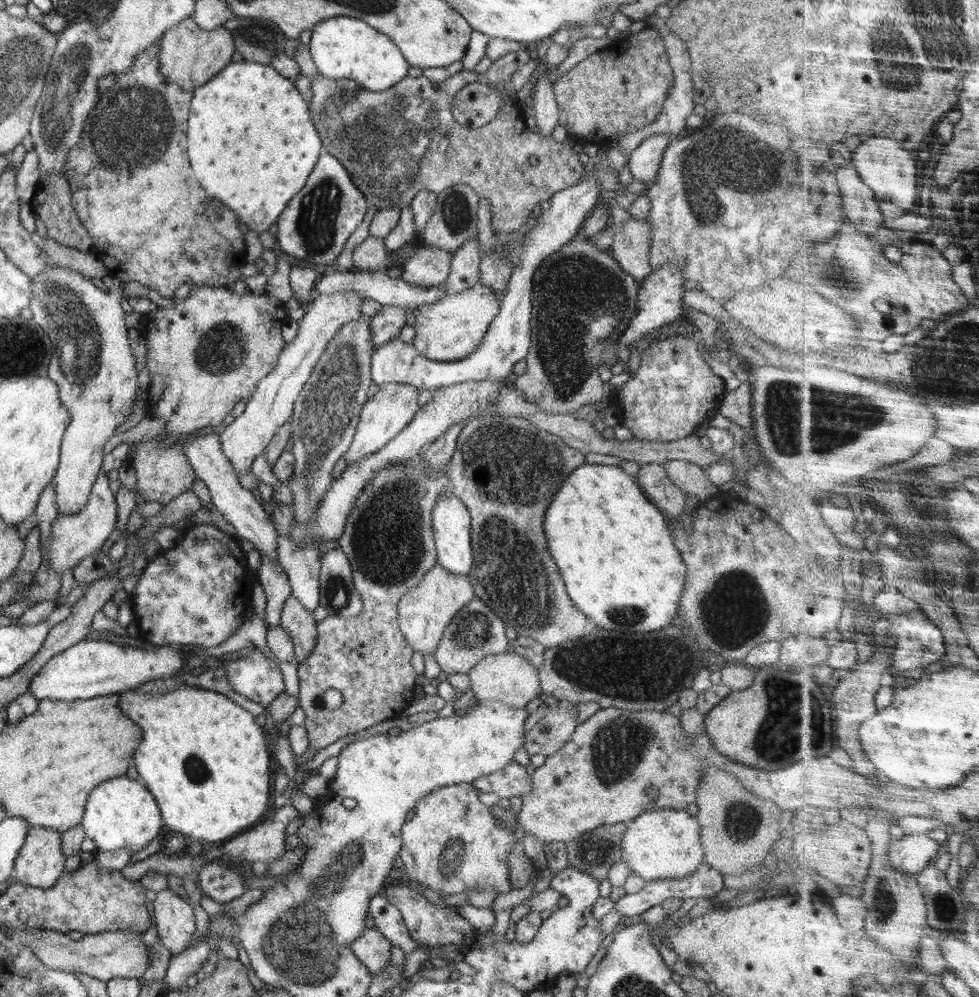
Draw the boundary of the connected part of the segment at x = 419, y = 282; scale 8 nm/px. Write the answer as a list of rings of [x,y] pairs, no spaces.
[[[425,246],[411,254],[402,264],[400,278],[412,286],[444,286],[451,269],[453,255],[447,250]]]

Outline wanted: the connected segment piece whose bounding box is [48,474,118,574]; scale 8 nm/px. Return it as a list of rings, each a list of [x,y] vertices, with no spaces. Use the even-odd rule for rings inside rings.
[[[99,474],[87,506],[78,514],[59,515],[53,522],[48,546],[48,560],[56,574],[63,574],[68,568],[76,566],[83,558],[96,552],[106,543],[110,534],[117,528],[117,506],[109,486],[107,474]]]

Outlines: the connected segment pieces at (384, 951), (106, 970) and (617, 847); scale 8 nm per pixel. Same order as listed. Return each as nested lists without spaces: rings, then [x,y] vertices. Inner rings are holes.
[[[366,928],[351,944],[356,958],[371,974],[378,974],[393,960],[391,942],[376,928]]]
[[[42,929],[41,931],[24,930],[24,938],[20,944],[31,946],[34,955],[53,970],[68,973],[80,972],[100,981],[108,981],[115,977],[138,979],[150,966],[150,949],[141,936],[145,931],[120,930],[118,932],[102,932],[84,935],[80,940],[70,939],[68,934]]]
[[[627,823],[604,825],[566,843],[569,866],[602,881],[613,864],[622,860],[621,840]]]

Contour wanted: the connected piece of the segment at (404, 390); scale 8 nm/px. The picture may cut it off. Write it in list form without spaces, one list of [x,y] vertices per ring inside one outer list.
[[[388,383],[382,385],[378,392],[364,403],[353,441],[345,452],[348,465],[377,453],[391,438],[412,422],[420,408],[417,401],[419,392],[420,390],[407,384]]]

